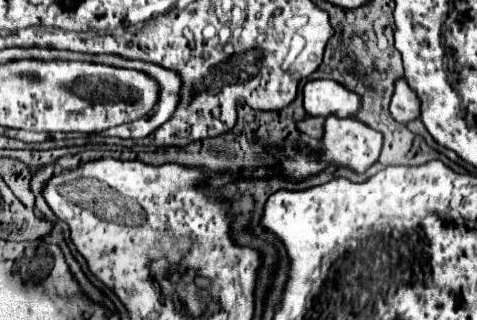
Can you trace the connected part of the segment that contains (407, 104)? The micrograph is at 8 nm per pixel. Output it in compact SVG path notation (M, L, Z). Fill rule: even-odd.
M405 79L395 83L395 93L391 99L391 117L397 123L407 125L409 121L415 121L421 113L421 105L417 95L409 89L409 85L405 83Z

